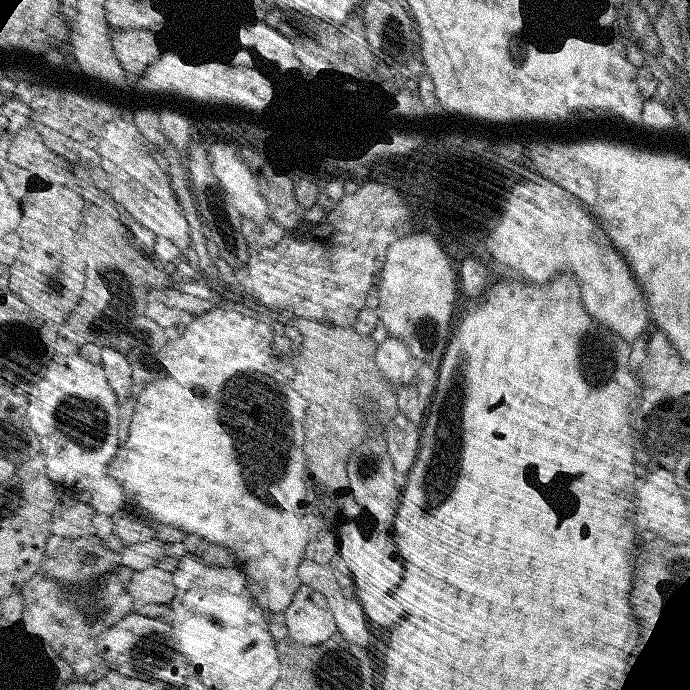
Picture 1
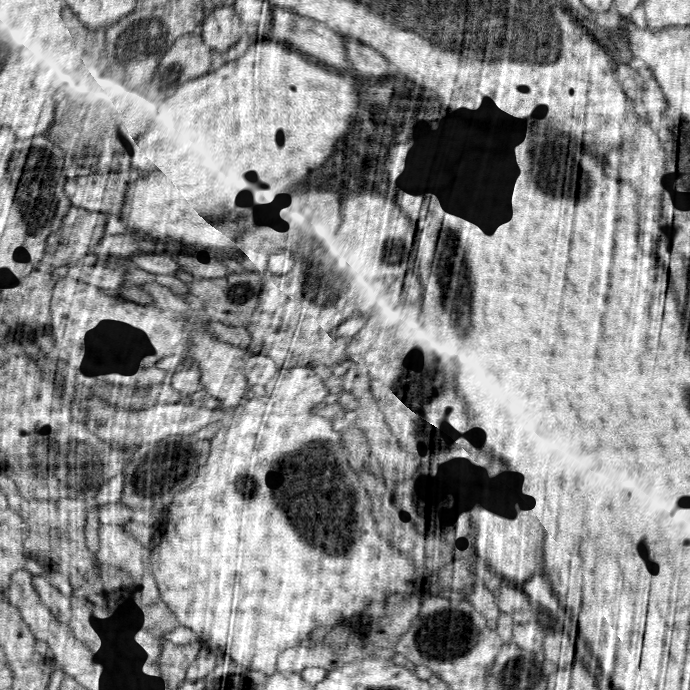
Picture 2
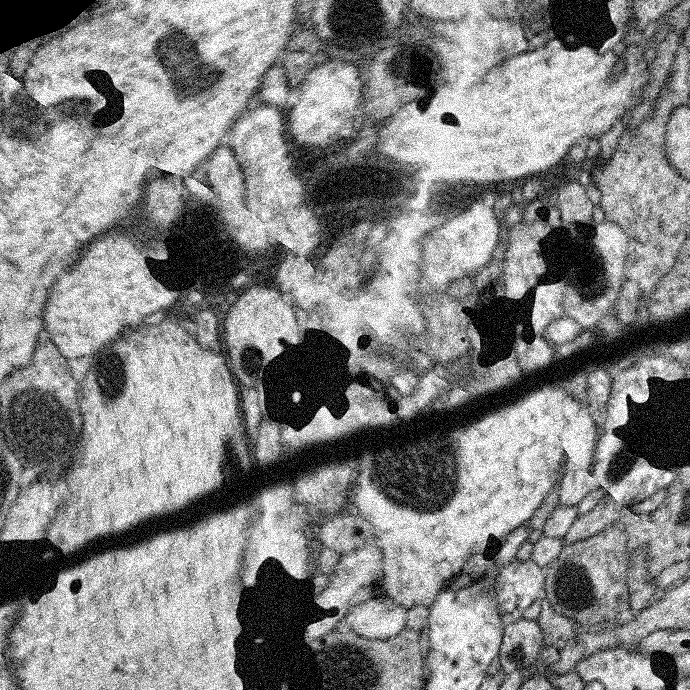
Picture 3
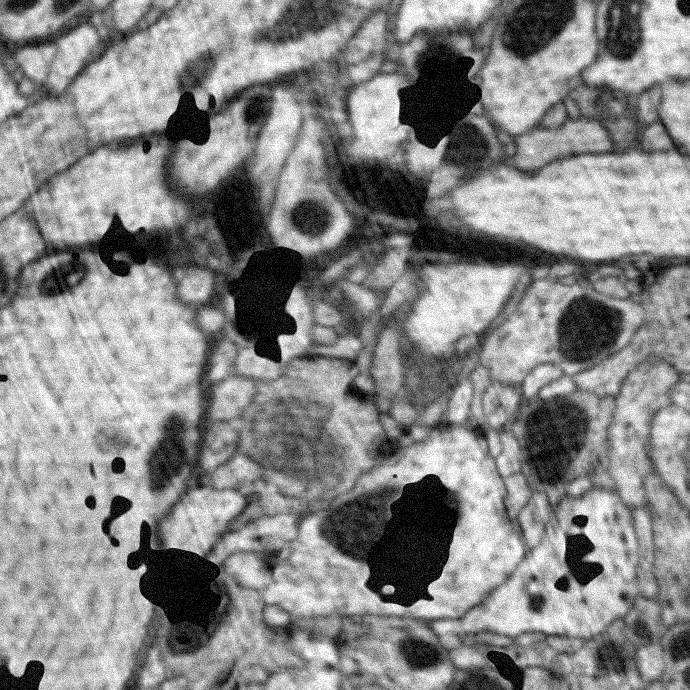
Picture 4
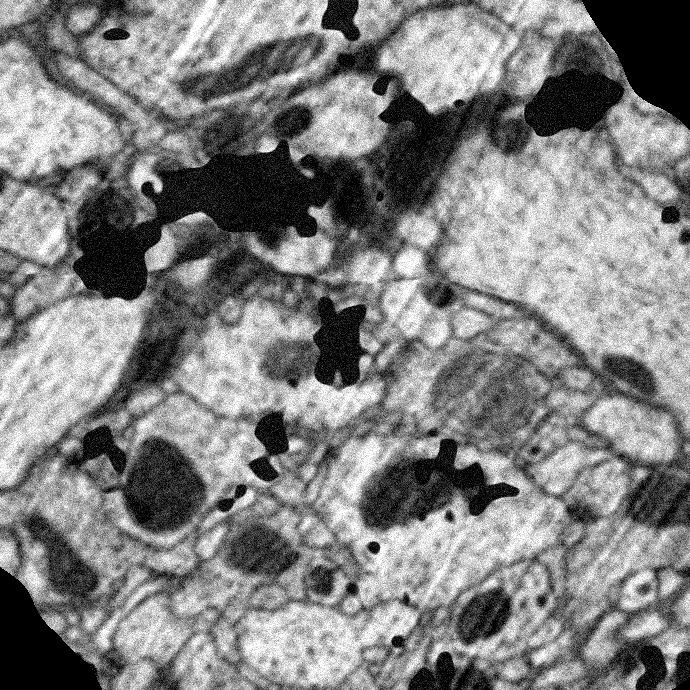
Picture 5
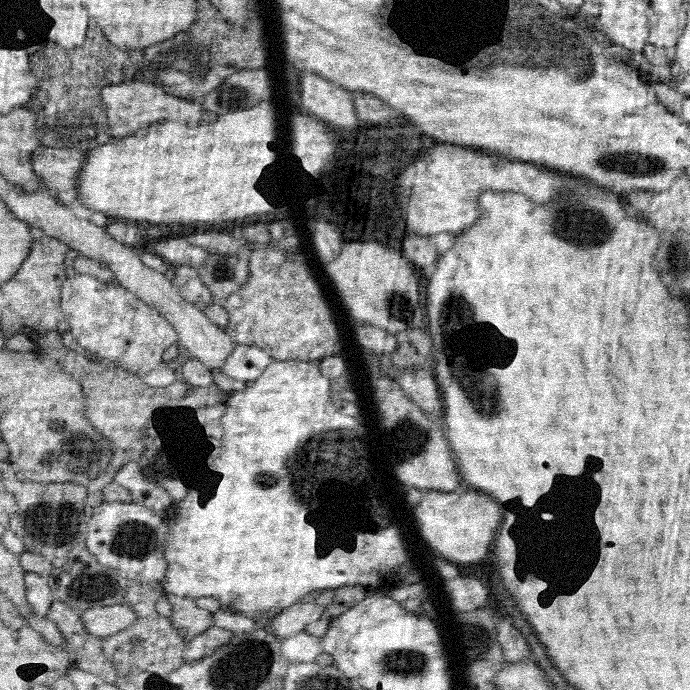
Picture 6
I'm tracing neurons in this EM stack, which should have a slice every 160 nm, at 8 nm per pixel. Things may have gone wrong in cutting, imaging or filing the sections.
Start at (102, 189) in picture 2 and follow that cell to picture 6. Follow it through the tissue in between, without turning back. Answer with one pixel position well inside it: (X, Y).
(56, 169)

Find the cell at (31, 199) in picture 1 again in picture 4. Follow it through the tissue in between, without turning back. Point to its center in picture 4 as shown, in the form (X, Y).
(641, 393)

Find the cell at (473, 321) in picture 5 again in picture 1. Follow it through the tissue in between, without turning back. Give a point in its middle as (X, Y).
(394, 361)

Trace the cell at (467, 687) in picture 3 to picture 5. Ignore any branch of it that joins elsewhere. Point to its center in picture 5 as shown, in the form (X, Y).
(640, 591)

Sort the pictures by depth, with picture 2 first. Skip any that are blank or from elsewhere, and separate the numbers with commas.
2, 6, 1, 3, 4, 5

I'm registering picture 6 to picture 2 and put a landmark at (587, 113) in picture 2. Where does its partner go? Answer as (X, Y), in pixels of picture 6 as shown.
(615, 136)

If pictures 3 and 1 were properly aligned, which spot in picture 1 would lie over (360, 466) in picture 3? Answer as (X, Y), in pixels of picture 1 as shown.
(305, 462)

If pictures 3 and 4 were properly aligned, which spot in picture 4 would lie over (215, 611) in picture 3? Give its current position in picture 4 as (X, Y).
(129, 520)

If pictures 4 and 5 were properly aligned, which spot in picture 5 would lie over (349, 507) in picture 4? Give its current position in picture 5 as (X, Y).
(461, 455)

